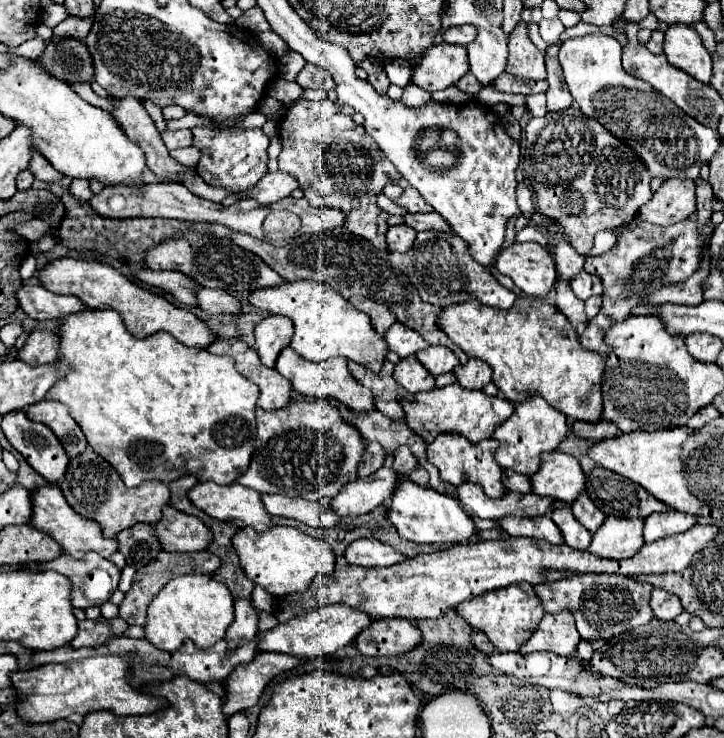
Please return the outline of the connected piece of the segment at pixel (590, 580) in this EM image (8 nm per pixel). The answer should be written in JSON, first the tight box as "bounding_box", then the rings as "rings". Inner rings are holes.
{"bounding_box":[534,576,654,642],"rings":[[[574,576],[558,580],[554,584],[538,584],[534,586],[534,590],[540,596],[546,612],[556,614],[568,608],[576,618],[580,636],[590,642],[598,638],[610,640],[612,636],[648,624],[654,618],[648,604],[652,586],[624,576]]]}

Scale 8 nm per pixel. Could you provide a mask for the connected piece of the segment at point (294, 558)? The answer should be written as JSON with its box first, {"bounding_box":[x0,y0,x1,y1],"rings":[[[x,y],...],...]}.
{"bounding_box":[232,526,336,596],"rings":[[[274,526],[266,532],[244,528],[238,530],[232,542],[240,556],[240,564],[246,576],[274,596],[306,592],[306,588],[314,582],[314,576],[322,576],[322,574],[330,576],[330,572],[334,572],[336,568],[336,556],[330,550],[330,546],[310,534],[304,534],[298,528]]]}

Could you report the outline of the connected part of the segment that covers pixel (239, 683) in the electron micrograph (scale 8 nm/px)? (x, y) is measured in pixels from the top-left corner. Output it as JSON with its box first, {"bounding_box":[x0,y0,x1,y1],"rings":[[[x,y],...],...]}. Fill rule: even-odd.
{"bounding_box":[224,652,306,716],"rings":[[[258,652],[258,656],[250,664],[244,664],[244,668],[236,668],[232,676],[228,676],[224,714],[232,716],[240,710],[256,706],[258,698],[274,676],[288,672],[304,662],[306,658],[296,658],[290,654]]]}

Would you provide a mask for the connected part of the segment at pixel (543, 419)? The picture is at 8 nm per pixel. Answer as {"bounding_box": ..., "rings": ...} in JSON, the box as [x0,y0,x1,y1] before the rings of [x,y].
{"bounding_box":[492,394,570,476],"rings":[[[534,394],[530,400],[514,404],[514,414],[494,430],[492,438],[500,442],[496,450],[496,462],[502,468],[514,470],[524,476],[532,476],[540,468],[540,456],[544,452],[556,450],[558,444],[566,438],[568,430],[570,430],[568,418],[562,416],[562,412],[556,412],[554,408],[550,408],[550,404],[542,400],[542,396]]]}

